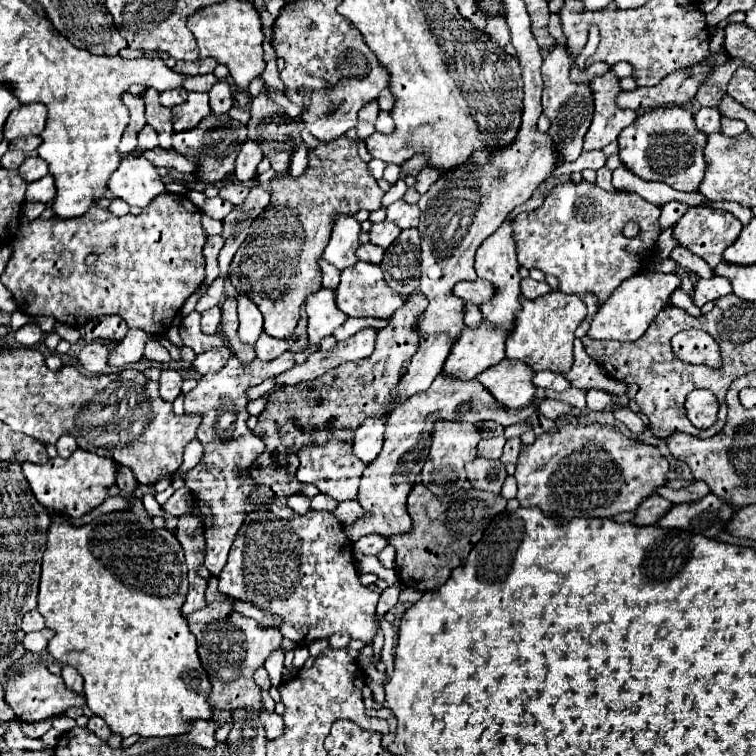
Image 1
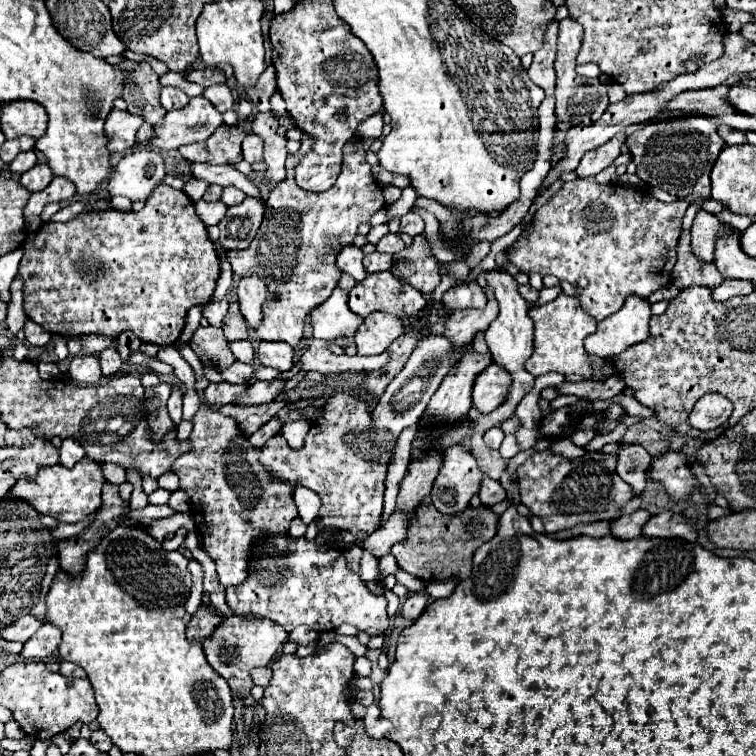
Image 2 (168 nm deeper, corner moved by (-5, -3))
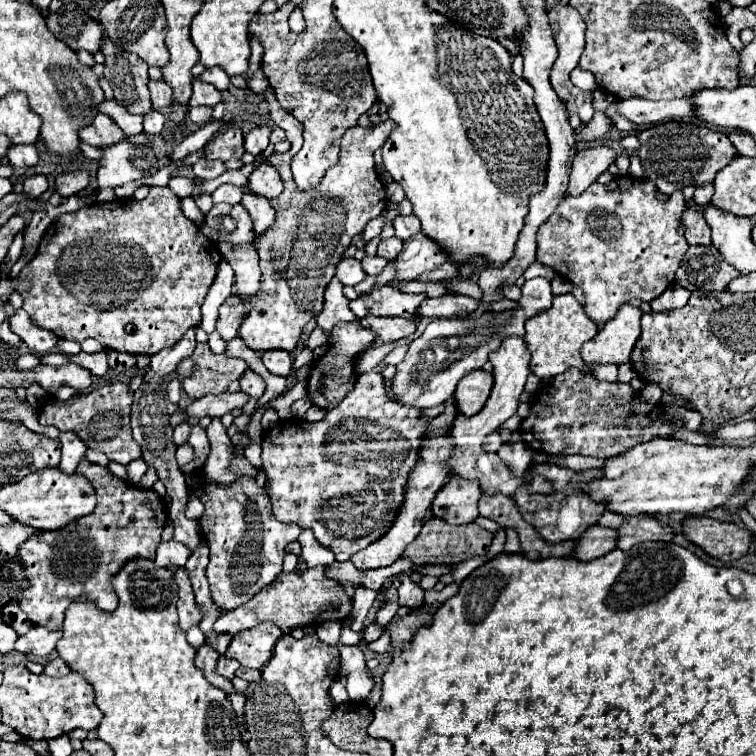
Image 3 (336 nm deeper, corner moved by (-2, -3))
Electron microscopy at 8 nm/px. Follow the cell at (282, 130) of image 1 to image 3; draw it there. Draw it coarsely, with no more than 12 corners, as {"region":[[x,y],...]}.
{"region":[[256,156],[248,190],[264,198],[282,192],[278,170],[266,156]]}

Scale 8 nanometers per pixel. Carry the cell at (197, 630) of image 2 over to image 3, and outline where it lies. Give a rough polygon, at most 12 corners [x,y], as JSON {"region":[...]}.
{"region":[[206,642],[196,648],[196,666],[212,686],[230,694],[232,682],[216,672],[220,654]]}

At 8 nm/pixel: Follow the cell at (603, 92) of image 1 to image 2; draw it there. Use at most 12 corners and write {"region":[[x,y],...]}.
{"region":[[619,134],[579,162],[577,178],[597,176],[621,154]]}

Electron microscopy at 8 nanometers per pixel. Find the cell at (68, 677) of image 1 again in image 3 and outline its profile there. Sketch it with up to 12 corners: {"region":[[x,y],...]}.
{"region":[[62,658],[50,660],[44,674],[68,676],[72,672]]}

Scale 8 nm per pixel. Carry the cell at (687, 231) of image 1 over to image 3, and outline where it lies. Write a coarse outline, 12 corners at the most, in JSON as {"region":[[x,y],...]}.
{"region":[[696,210],[682,216],[686,242],[712,244],[710,226]]}

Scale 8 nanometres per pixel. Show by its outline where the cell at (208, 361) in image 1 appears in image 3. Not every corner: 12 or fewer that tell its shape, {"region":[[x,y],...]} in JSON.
{"region":[[250,368],[240,378],[240,390],[260,398],[266,382]]}

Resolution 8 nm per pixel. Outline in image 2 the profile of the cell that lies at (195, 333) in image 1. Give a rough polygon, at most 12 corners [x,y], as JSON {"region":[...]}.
{"region":[[199,328],[191,348],[205,366],[235,362],[221,328]]}

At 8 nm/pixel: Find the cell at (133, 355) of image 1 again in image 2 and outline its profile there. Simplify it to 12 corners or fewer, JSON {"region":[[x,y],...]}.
{"region":[[113,346],[99,354],[103,376],[115,374],[123,366]]}

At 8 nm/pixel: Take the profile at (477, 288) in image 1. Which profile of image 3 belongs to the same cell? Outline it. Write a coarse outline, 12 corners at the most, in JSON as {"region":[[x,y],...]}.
{"region":[[464,294],[426,298],[418,316],[454,318],[474,312],[478,300]]}

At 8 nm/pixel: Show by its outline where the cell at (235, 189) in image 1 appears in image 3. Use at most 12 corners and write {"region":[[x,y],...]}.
{"region":[[222,184],[212,192],[214,204],[238,204],[242,190]]}

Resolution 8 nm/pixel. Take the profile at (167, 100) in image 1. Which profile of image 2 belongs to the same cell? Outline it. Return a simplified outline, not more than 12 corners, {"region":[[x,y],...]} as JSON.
{"region":[[161,88],[161,104],[165,110],[187,106],[189,98],[183,90]]}

